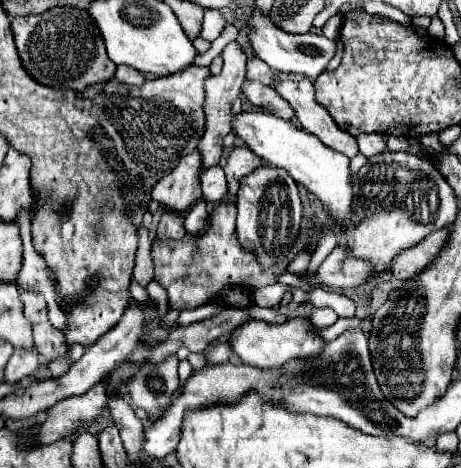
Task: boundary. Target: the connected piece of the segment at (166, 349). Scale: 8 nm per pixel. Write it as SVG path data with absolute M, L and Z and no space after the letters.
M224 308L216 316L190 326L178 326L170 332L166 342L152 346L152 362L162 362L168 354L176 354L178 348L186 346L190 352L202 352L216 338L226 336L230 330L250 318L246 308Z

